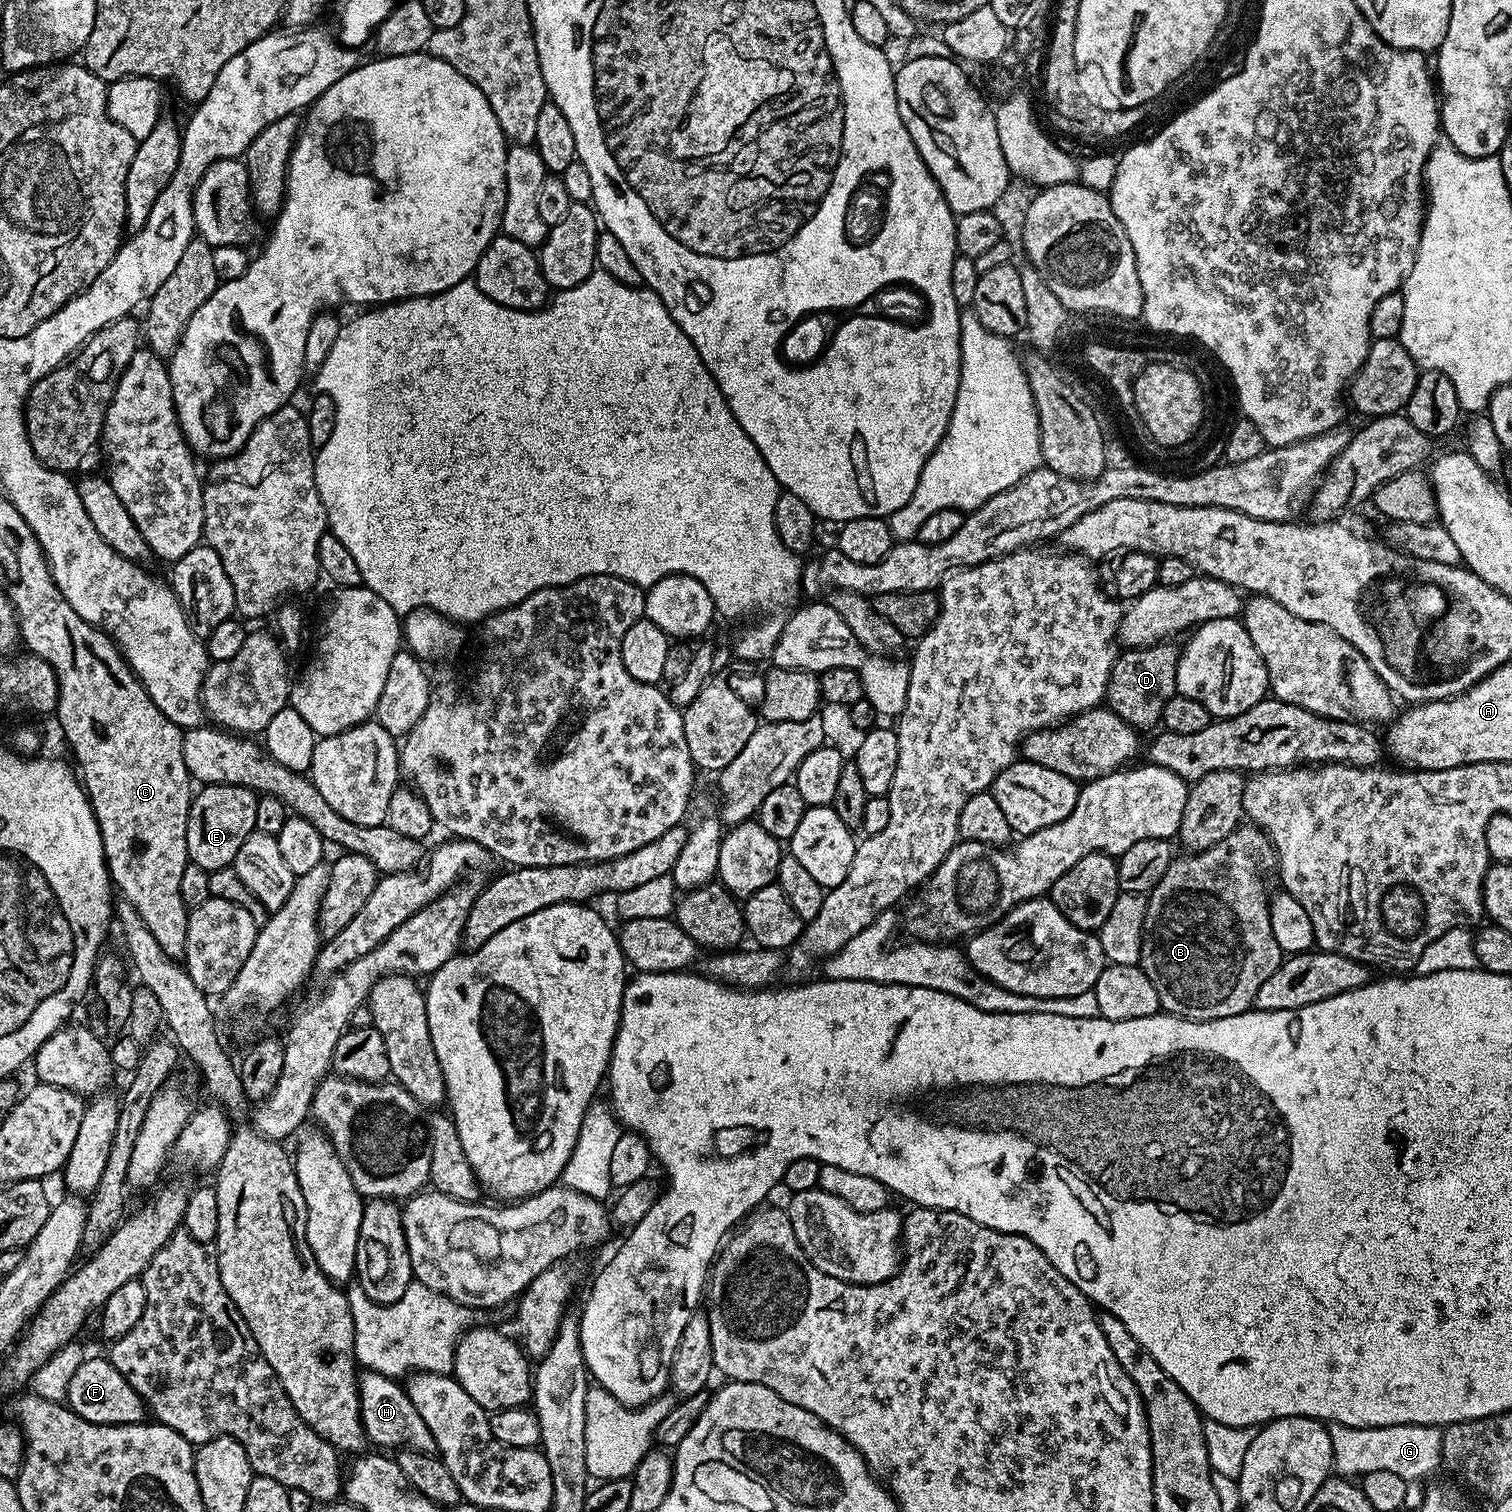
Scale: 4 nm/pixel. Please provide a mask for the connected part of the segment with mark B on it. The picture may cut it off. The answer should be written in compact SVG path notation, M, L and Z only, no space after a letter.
M1239 826L1234 831L1218 842L1218 846L1210 846L1201 852L1177 855L1170 862L1170 870L1162 874L1162 882L1154 886L1151 892L1147 893L1148 909L1146 910L1146 922L1144 923L1144 937L1142 938L1142 954L1140 955L1139 966L1154 982L1154 990L1158 990L1161 1009L1167 1015L1180 1016L1183 1020L1217 1020L1218 1018L1230 1018L1231 1016L1241 1016L1249 1011L1256 1003L1256 995L1262 987L1262 982L1278 970L1282 959L1282 953L1278 946L1278 941L1274 939L1274 930L1270 930L1270 910L1268 902L1270 892L1264 889L1264 876L1260 873L1260 864L1256 859L1260 852L1269 851L1270 841L1263 828L1257 826Z

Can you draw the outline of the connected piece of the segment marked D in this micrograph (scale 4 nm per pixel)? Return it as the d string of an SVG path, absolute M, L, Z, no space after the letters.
M1161 642L1145 648L1128 648L1119 653L1110 674L1106 704L1131 728L1155 729L1160 724L1162 710L1166 710L1166 702L1170 702L1170 698L1177 695L1176 675L1181 649L1174 645L1172 642Z

